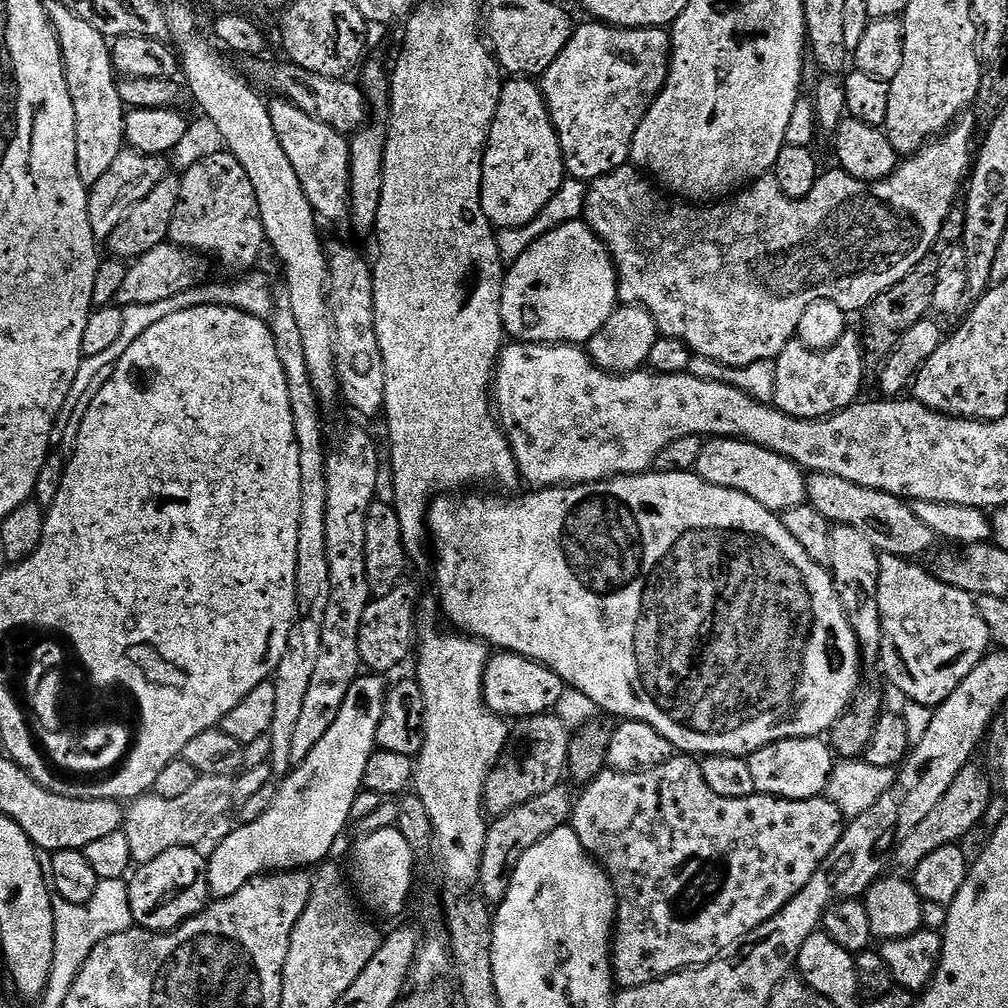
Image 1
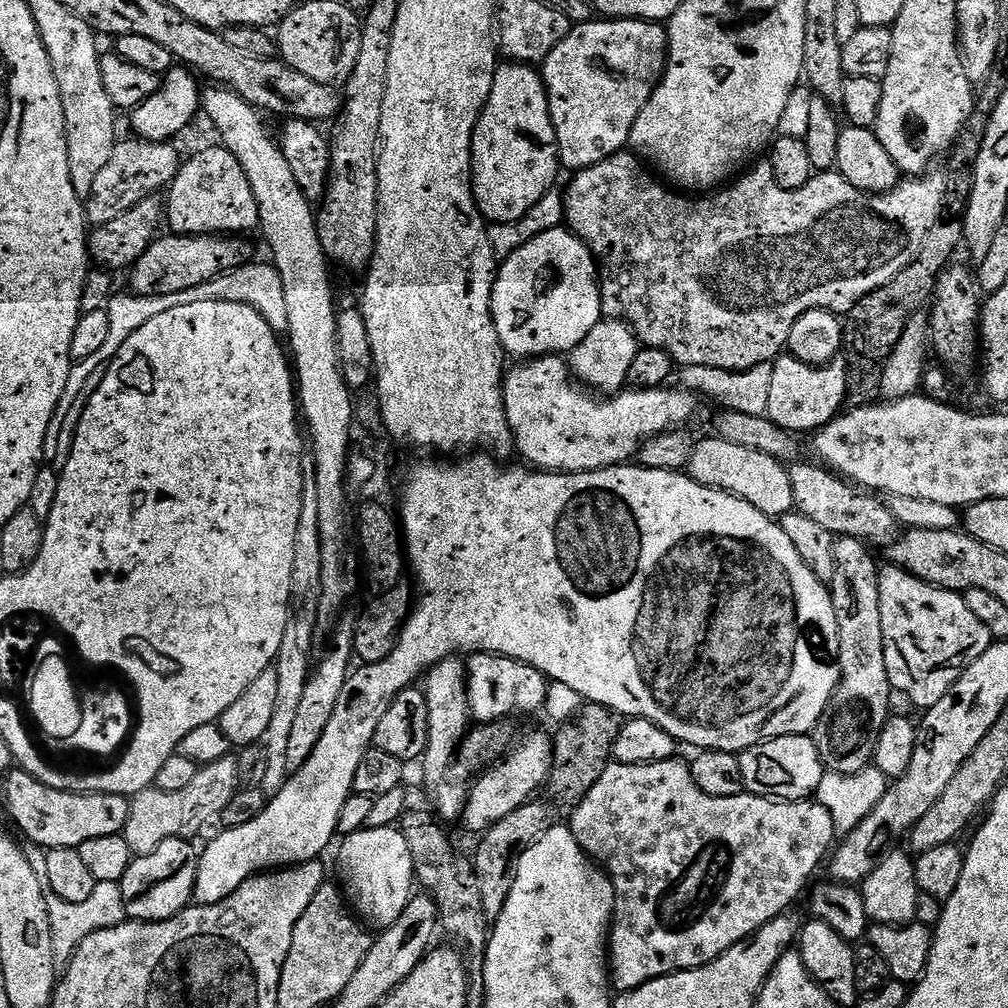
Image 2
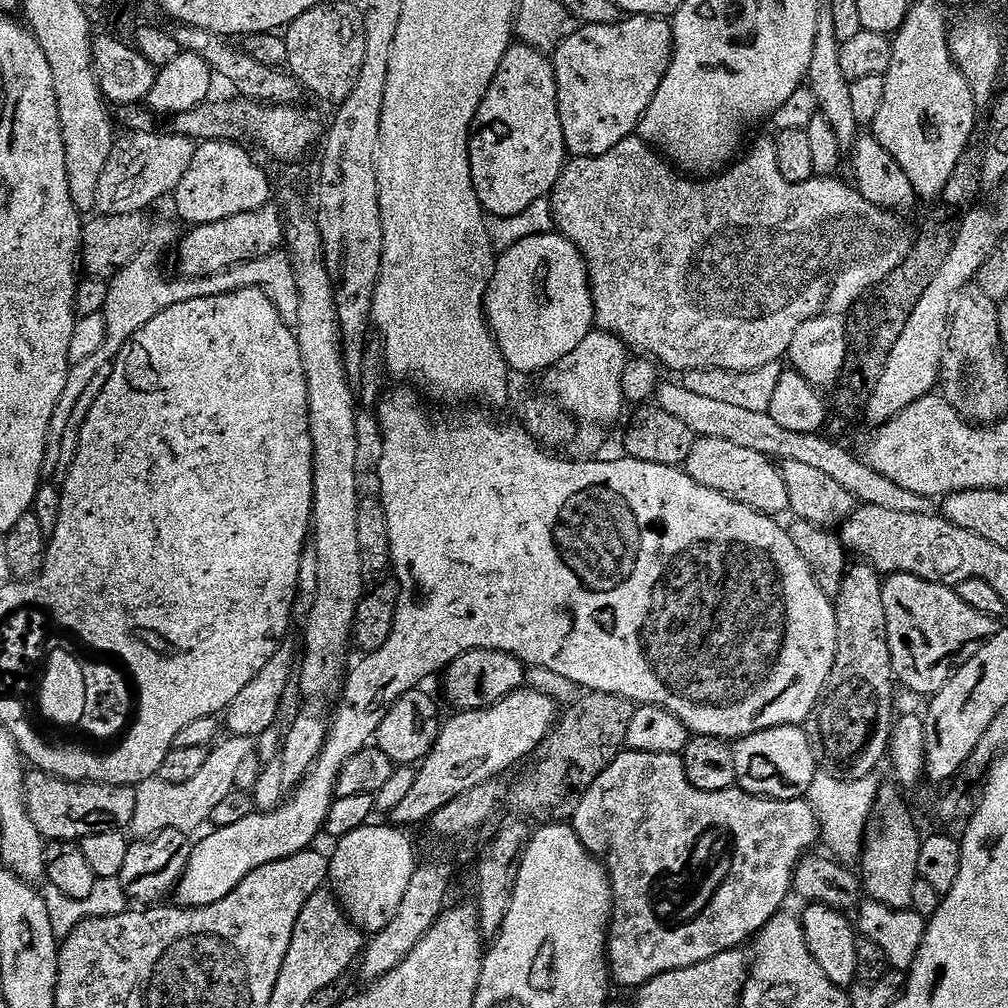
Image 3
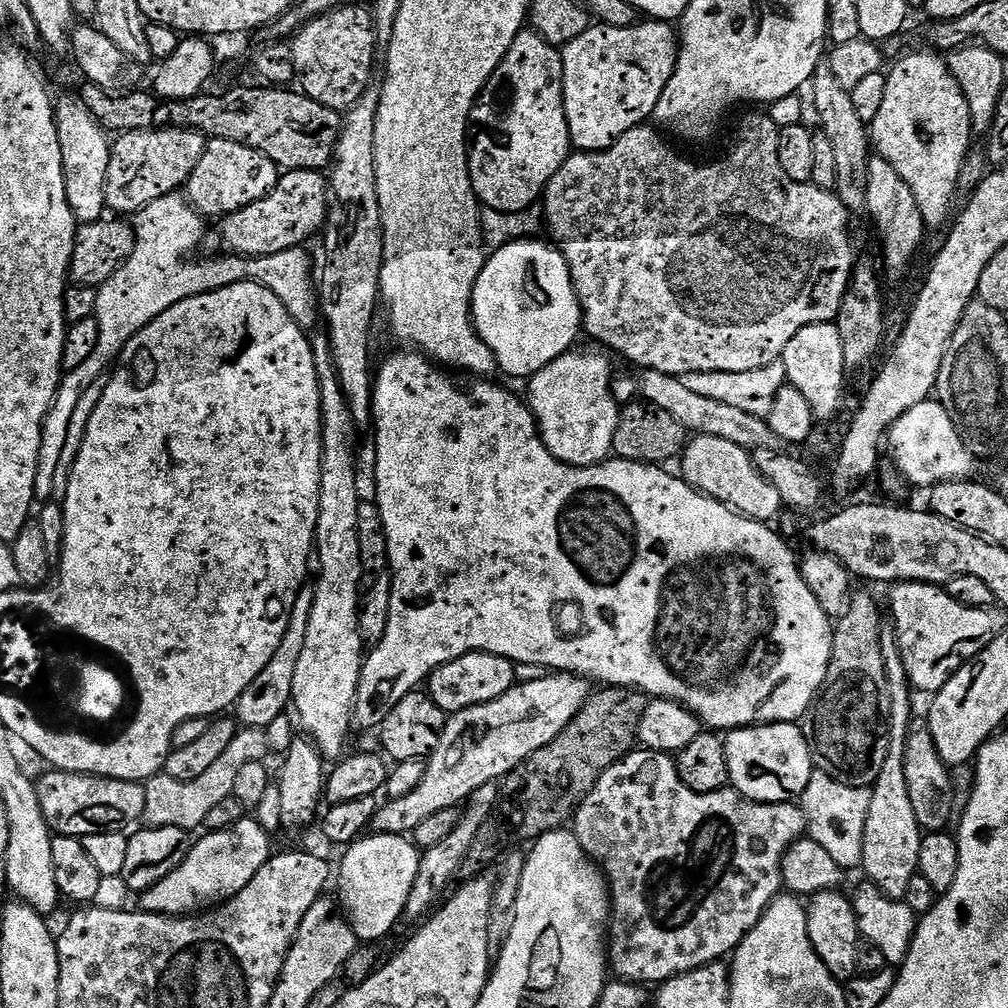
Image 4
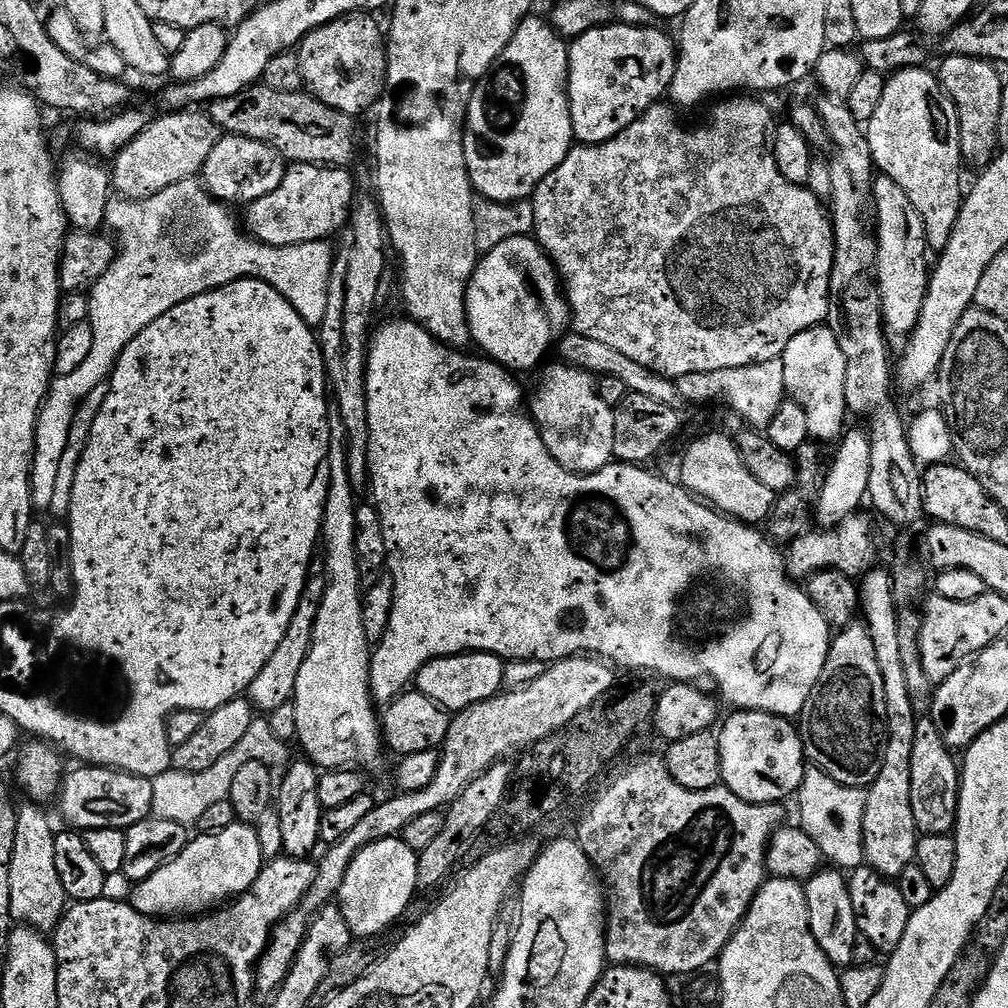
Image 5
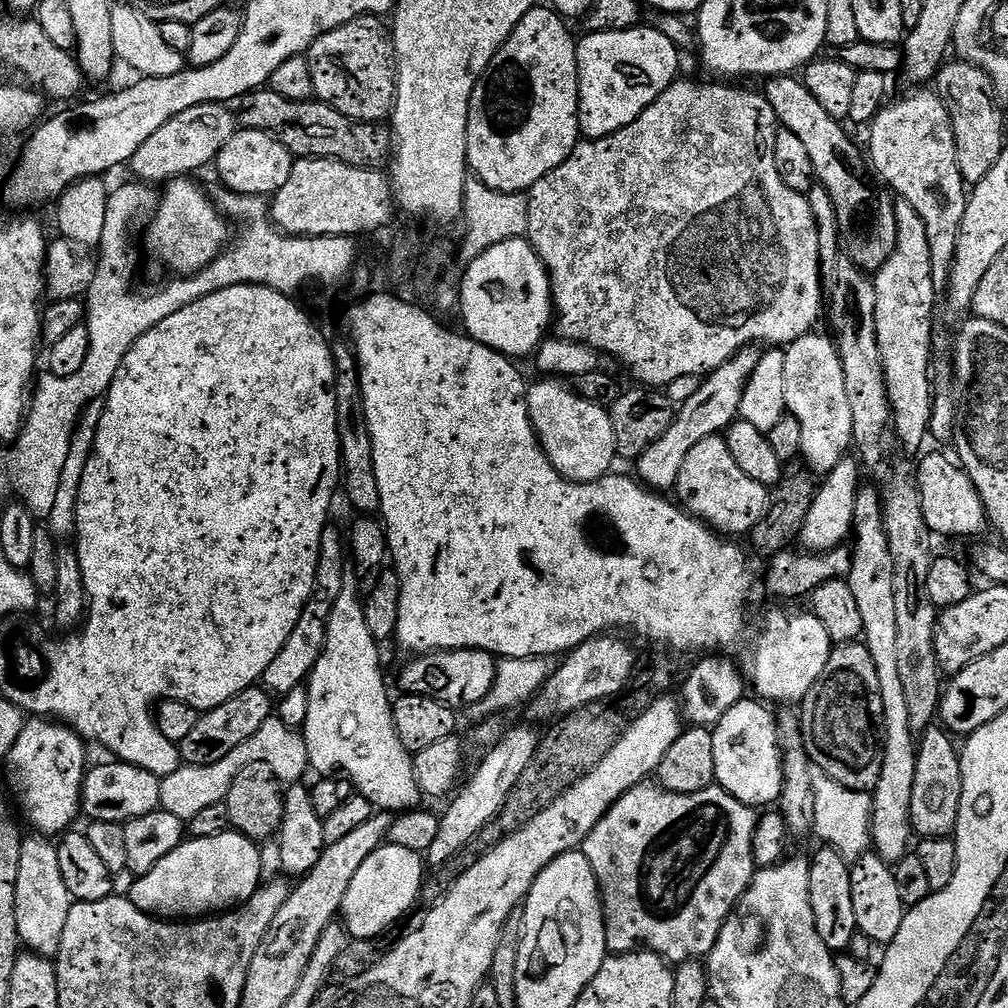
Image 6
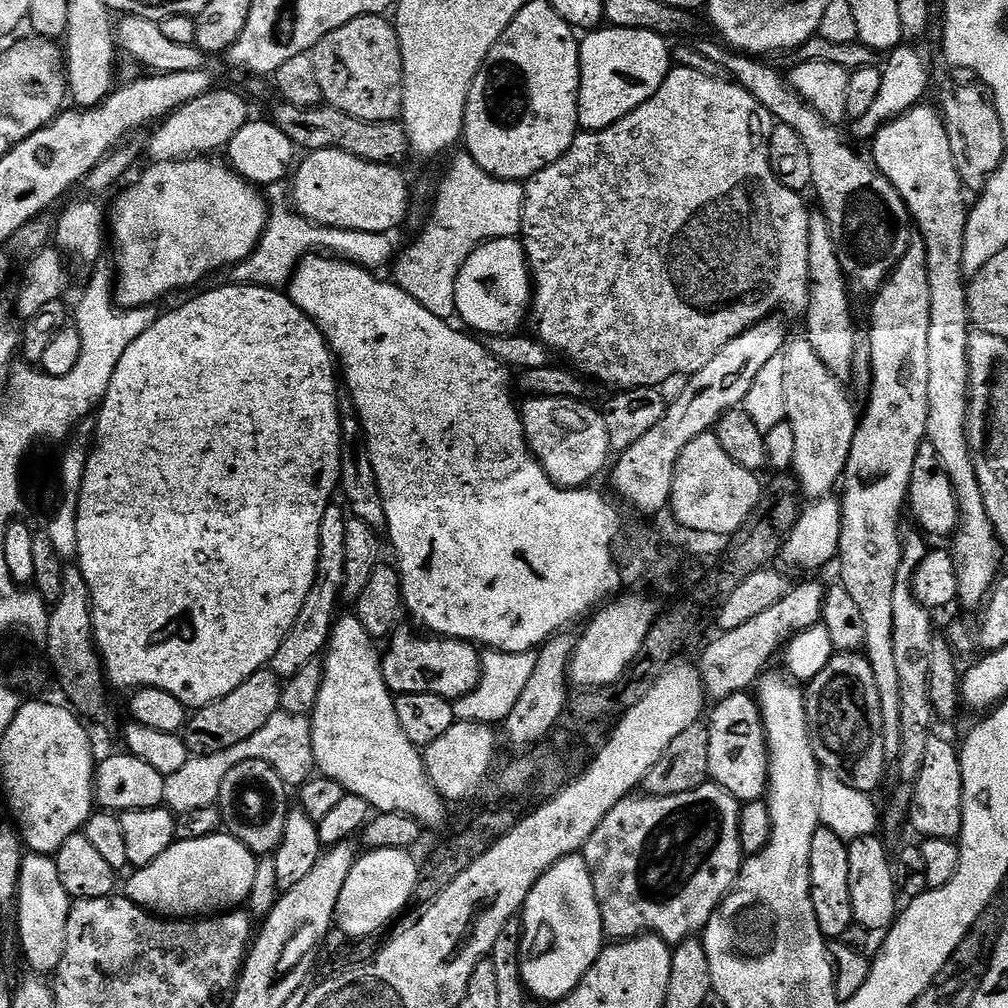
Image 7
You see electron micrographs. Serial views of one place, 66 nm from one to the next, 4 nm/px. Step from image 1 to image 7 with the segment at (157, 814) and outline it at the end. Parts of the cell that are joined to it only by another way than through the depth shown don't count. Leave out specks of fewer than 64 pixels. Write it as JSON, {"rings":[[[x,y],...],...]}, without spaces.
{"rings":[[[279,711],[274,714],[274,718],[270,718],[270,722],[266,722],[266,726],[262,726],[262,730],[258,730],[258,734],[254,734],[246,742],[238,742],[238,746],[230,746],[230,750],[222,750],[218,754],[192,756],[186,766],[182,766],[182,770],[166,777],[164,804],[176,814],[216,804],[226,774],[230,774],[230,770],[238,766],[238,762],[247,760],[261,760],[274,766],[274,770],[278,770],[278,774],[289,786],[305,784],[316,768],[311,719],[307,715],[295,716]]]}

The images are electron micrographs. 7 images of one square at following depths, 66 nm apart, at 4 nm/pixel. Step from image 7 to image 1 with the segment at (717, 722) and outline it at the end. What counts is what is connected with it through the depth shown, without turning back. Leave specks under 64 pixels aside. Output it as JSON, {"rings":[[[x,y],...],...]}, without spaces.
{"rings":[[[820,738],[779,740],[776,744],[759,748],[747,757],[747,761],[757,793],[774,796],[778,800],[809,800],[825,795],[834,767],[834,753]]]}

